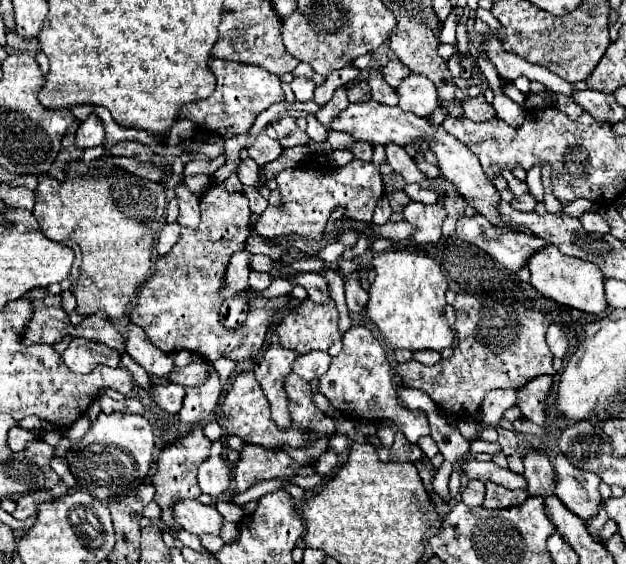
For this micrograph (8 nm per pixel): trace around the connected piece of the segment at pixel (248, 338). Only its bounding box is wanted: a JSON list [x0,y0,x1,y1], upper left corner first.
[131,182,291,362]

